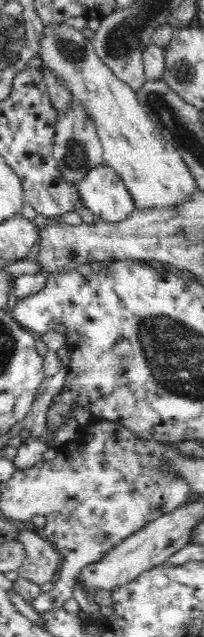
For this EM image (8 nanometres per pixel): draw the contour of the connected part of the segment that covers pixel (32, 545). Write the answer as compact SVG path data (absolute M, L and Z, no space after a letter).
M22 529L21 535L16 539L26 547L24 564L17 570L19 577L29 579L37 585L51 581L59 567L59 553L53 549L52 543L25 529Z

